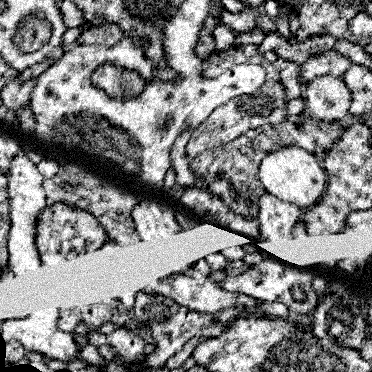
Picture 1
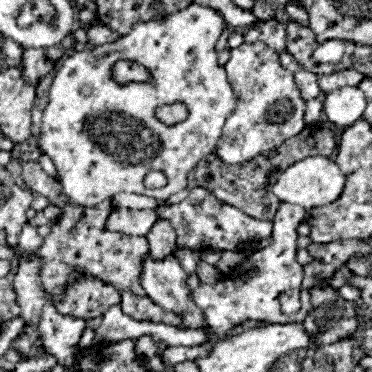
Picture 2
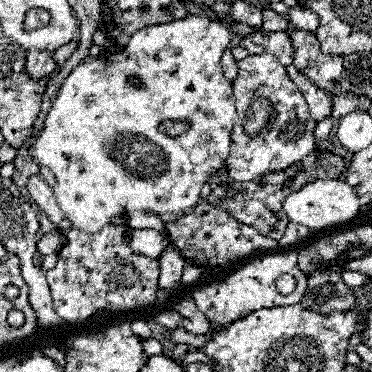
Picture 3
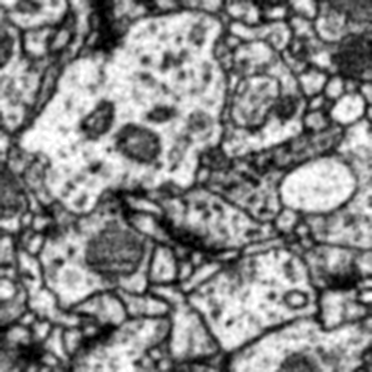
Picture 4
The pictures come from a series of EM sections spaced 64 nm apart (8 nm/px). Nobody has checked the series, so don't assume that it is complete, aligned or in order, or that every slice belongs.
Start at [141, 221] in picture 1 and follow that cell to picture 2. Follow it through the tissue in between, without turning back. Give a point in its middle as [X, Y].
[164, 281]

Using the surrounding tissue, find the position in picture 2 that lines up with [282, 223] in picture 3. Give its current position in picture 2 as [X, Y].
[275, 206]

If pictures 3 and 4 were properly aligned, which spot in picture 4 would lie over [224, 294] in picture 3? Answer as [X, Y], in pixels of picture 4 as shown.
[231, 311]

